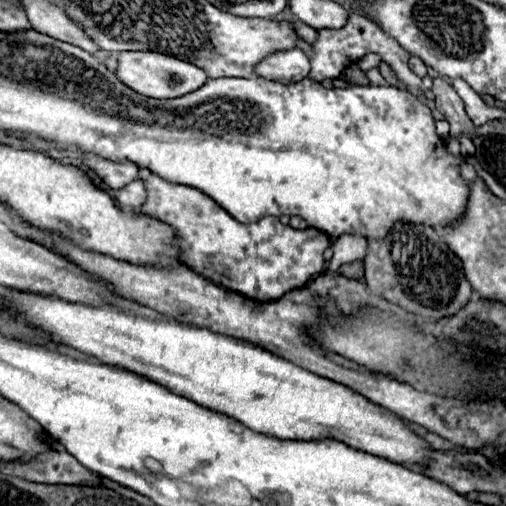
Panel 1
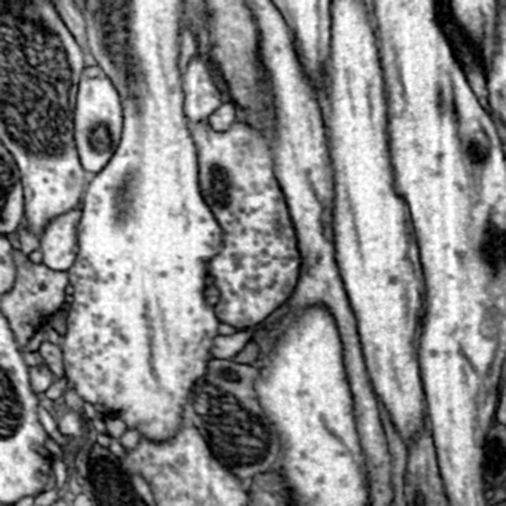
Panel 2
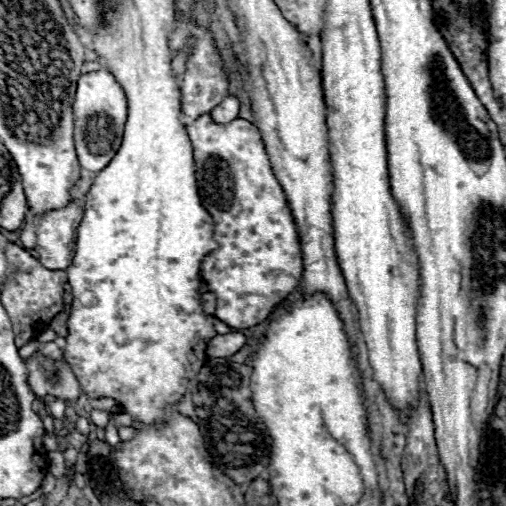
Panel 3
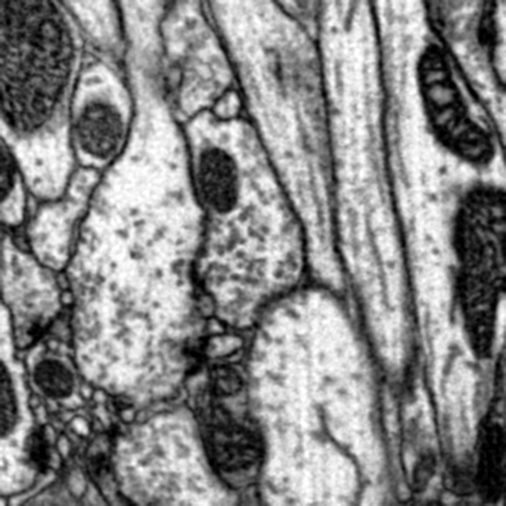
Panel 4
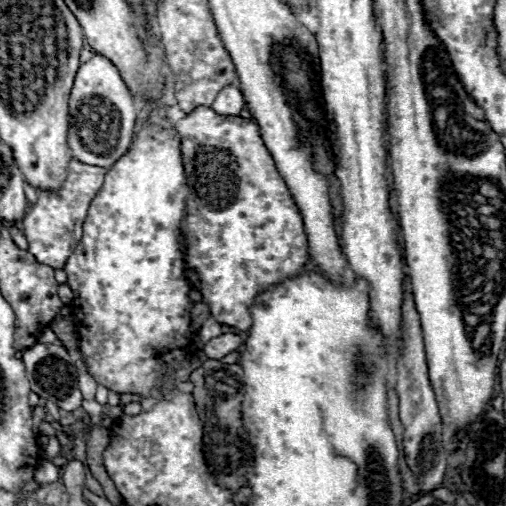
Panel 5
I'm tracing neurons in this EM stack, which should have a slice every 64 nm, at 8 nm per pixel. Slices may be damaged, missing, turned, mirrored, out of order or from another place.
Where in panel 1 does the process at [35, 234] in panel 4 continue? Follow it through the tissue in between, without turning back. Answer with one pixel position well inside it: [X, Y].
[291, 66]

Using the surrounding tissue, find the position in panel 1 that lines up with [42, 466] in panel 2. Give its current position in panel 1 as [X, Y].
[503, 89]

